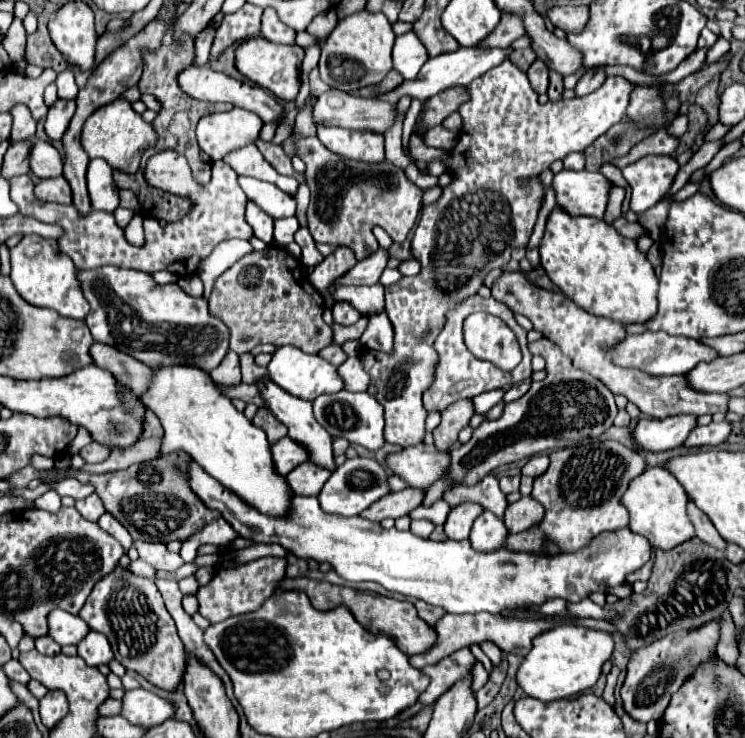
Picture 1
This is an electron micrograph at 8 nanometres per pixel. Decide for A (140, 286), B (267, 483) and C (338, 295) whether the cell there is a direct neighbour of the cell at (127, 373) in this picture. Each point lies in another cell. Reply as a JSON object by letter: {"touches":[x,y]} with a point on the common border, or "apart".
{"A":{"touches":[124,352]},"B":{"touches":[147,384]},"C":"apart"}

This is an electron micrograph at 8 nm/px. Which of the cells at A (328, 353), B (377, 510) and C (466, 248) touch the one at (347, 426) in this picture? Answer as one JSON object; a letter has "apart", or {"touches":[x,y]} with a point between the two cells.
{"A":"apart","B":"apart","C":{"touches":[382,412]}}

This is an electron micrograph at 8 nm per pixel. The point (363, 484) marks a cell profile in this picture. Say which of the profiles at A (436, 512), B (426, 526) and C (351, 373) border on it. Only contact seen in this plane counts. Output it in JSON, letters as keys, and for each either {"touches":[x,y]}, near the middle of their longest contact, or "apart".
{"A":"apart","B":"apart","C":"apart"}

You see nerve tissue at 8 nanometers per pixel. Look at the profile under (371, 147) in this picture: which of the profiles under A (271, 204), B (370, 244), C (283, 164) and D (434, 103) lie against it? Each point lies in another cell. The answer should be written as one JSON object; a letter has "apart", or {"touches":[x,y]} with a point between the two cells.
{"A":"apart","B":{"touches":[342,155]},"C":"apart","D":"apart"}

